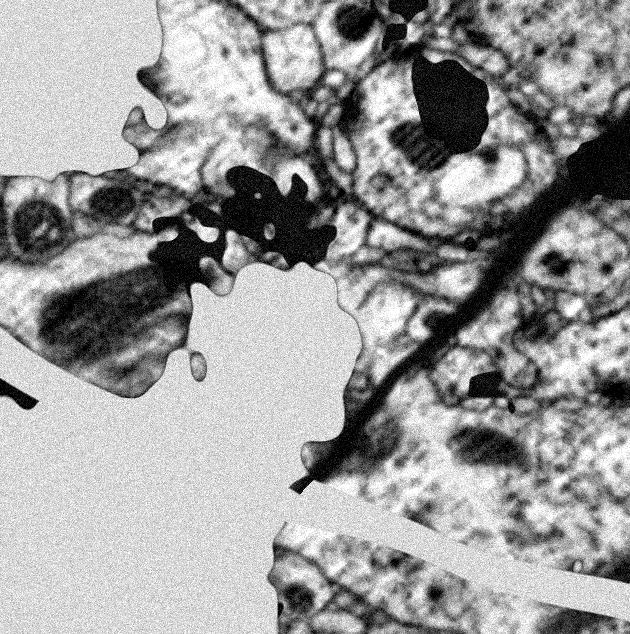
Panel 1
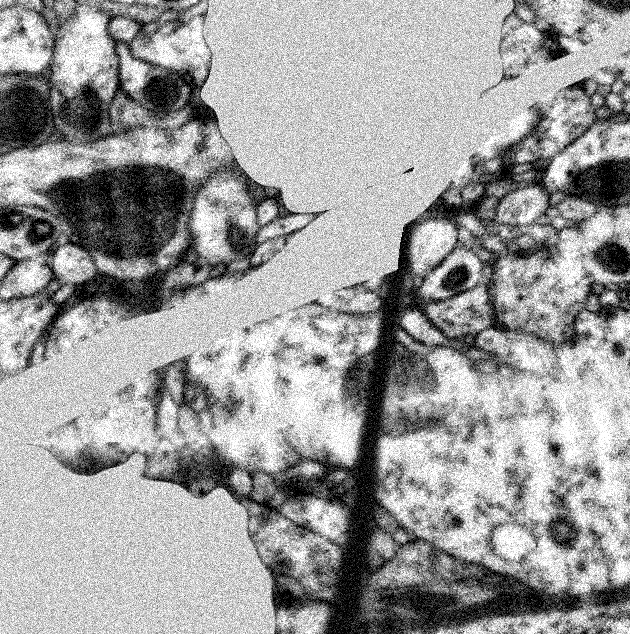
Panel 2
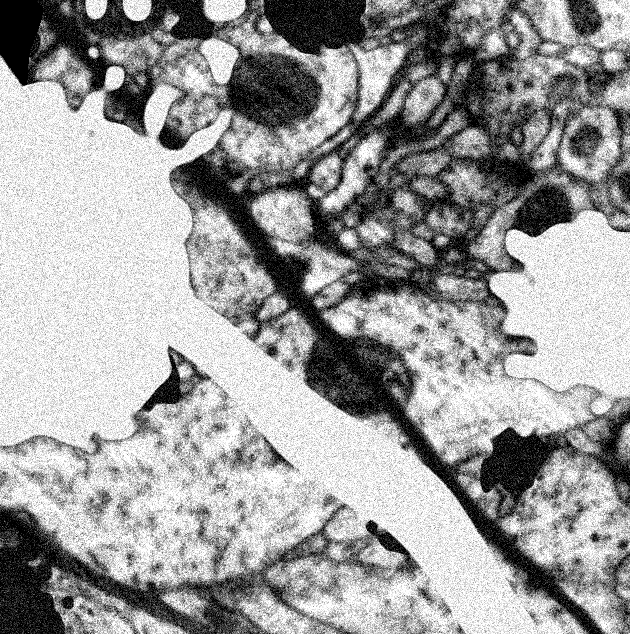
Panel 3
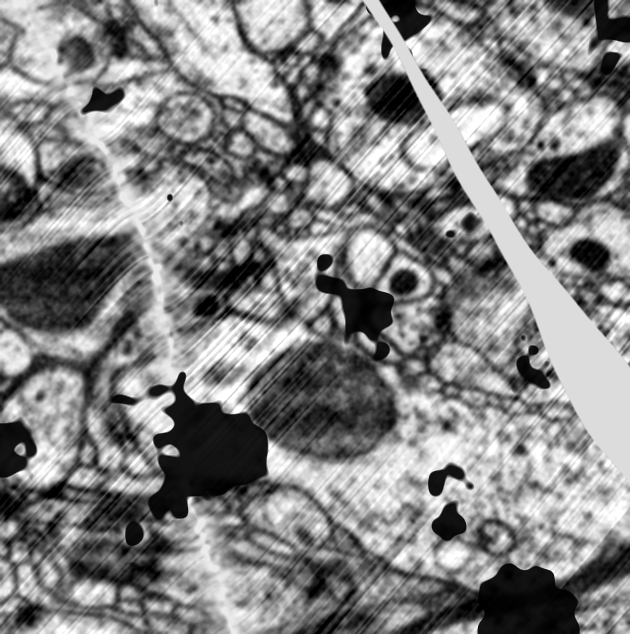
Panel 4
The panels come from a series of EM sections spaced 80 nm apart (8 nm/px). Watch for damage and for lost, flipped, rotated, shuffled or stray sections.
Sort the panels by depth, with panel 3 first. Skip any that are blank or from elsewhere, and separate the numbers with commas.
3, 2, 4, 1

